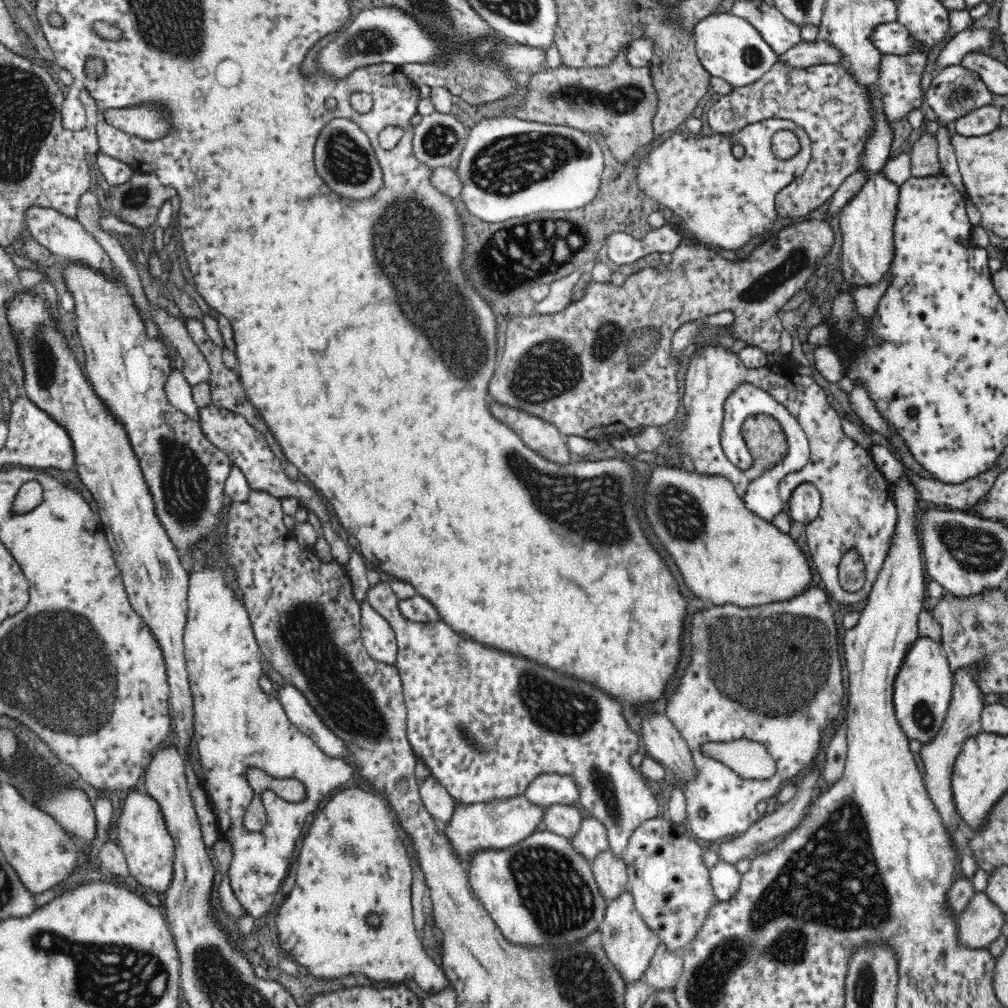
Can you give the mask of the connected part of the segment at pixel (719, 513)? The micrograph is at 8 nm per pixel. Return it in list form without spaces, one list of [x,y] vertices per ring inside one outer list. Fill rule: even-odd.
[[[652,466],[650,474],[646,478],[646,494],[642,494],[642,510],[646,514],[646,520],[652,528],[652,534],[662,542],[664,550],[672,556],[678,572],[682,574],[684,582],[693,594],[700,596],[709,606],[724,606],[727,604],[734,604],[738,607],[758,606],[761,604],[768,604],[769,602],[776,602],[779,600],[788,600],[800,594],[804,589],[811,587],[812,584],[812,568],[810,561],[806,559],[804,552],[800,549],[794,539],[789,534],[780,532],[772,523],[764,520],[754,514],[748,507],[745,506],[743,497],[741,497],[734,488],[734,485],[726,477],[720,475],[706,475],[696,471],[688,472],[684,467],[670,466]]]

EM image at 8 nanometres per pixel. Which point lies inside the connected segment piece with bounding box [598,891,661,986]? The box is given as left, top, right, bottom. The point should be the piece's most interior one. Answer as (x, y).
(630, 944)

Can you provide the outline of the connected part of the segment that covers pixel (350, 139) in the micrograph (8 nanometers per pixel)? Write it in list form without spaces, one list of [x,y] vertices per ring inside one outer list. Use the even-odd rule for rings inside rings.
[[[334,118],[322,130],[314,148],[314,158],[320,178],[324,178],[324,182],[344,198],[372,198],[384,185],[384,174],[370,139],[355,122],[347,118]]]

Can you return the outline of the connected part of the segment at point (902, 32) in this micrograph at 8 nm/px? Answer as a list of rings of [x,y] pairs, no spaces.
[[[897,20],[891,23],[878,24],[870,34],[870,42],[884,55],[902,56],[912,50],[918,50],[912,35],[904,24]]]

